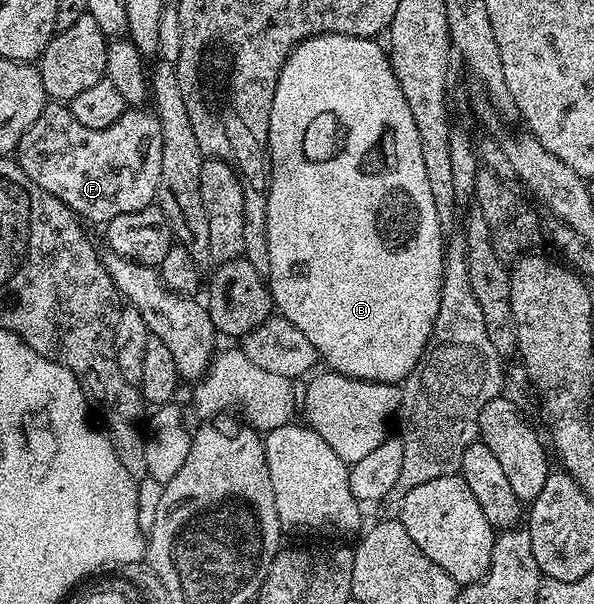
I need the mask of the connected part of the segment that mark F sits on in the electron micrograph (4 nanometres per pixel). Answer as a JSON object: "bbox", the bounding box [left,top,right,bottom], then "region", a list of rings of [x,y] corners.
{"bbox":[16,102,162,226],"region":[[[58,102],[47,103],[46,109],[28,126],[16,149],[16,162],[48,194],[60,198],[83,221],[105,226],[120,214],[132,214],[155,203],[160,182],[162,131],[158,117],[150,110],[128,110],[112,126],[104,130],[88,130],[72,118],[69,107]]]}

